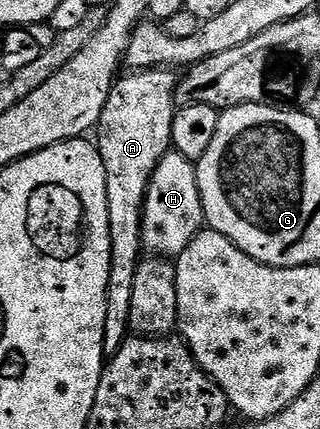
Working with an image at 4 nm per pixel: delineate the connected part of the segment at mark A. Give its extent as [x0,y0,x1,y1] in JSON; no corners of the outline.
[98,69,177,358]

